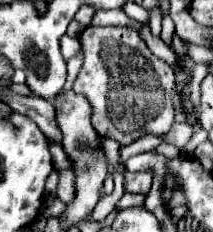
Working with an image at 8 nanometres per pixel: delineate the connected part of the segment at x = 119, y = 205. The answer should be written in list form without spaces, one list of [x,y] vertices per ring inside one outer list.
[[[124,194],[118,202],[116,202],[116,208],[114,210],[124,210],[128,206],[136,206],[136,204],[144,204],[144,194]]]

